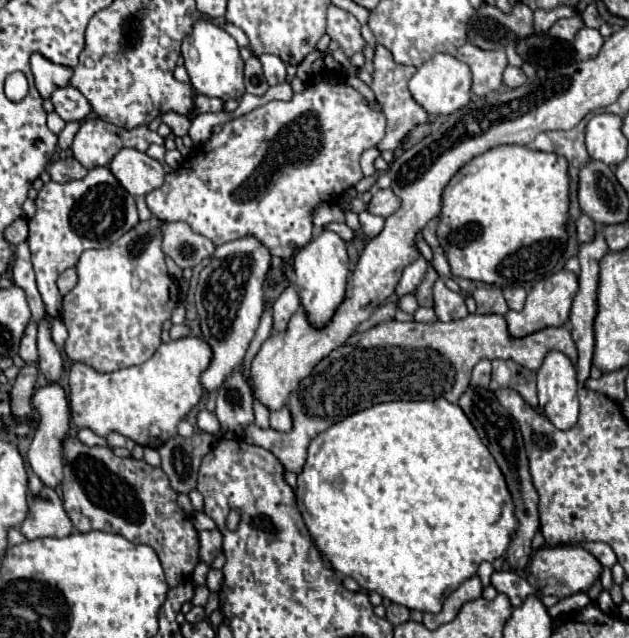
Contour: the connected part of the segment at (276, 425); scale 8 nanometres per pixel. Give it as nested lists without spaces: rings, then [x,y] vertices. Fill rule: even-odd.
[[[282,407],[280,411],[270,411],[270,427],[278,431],[290,431],[292,419],[290,419],[288,407]]]

